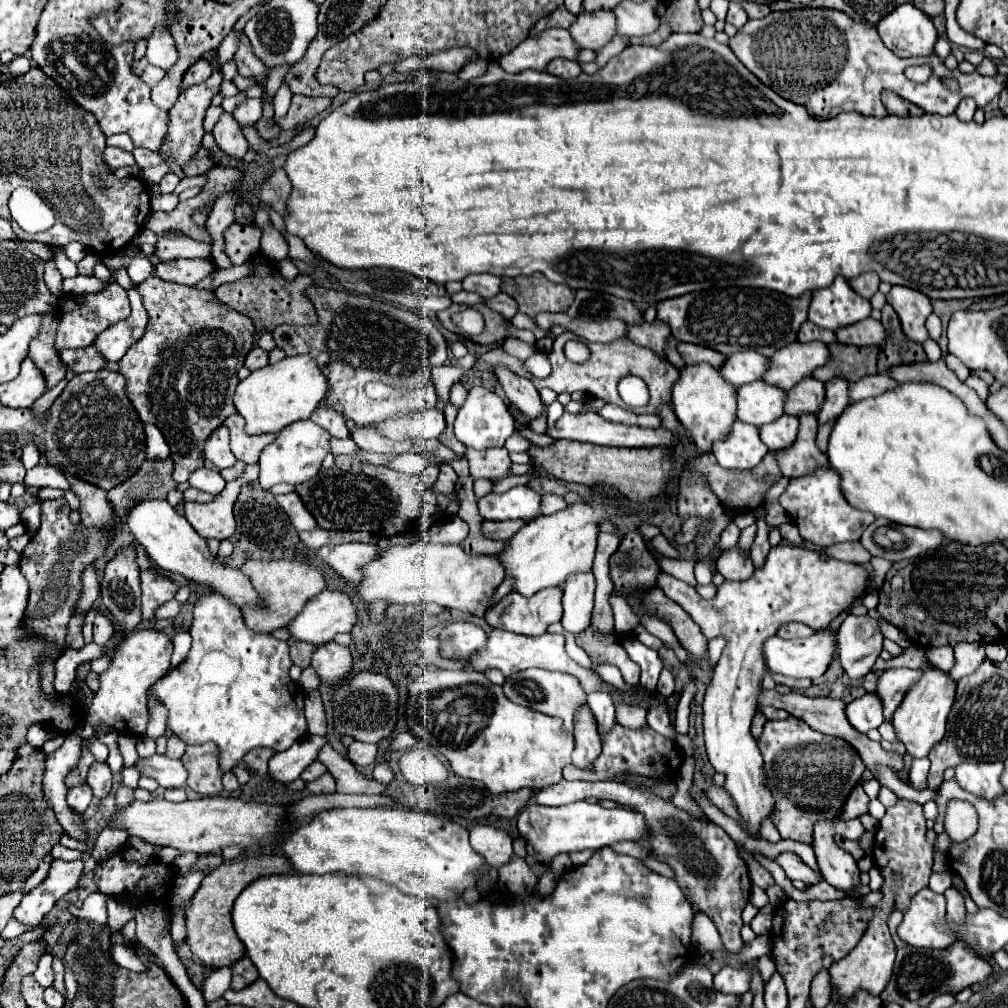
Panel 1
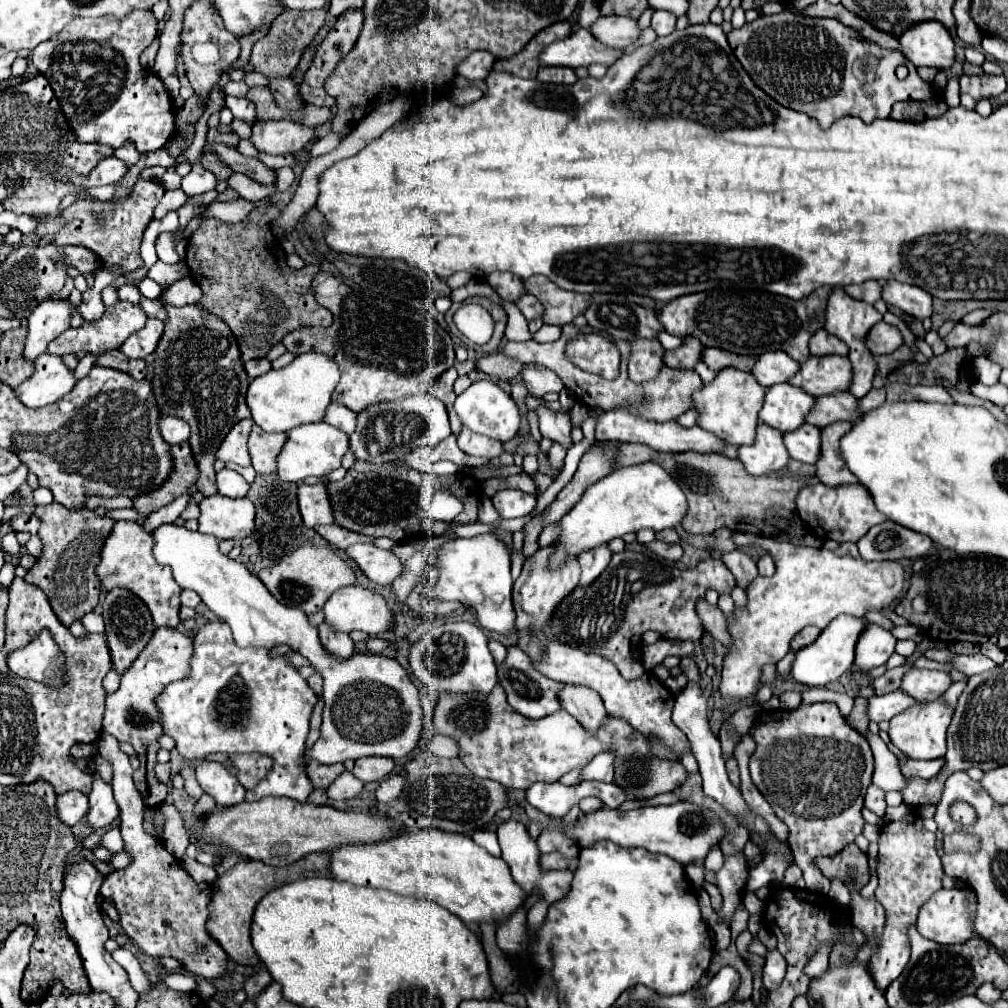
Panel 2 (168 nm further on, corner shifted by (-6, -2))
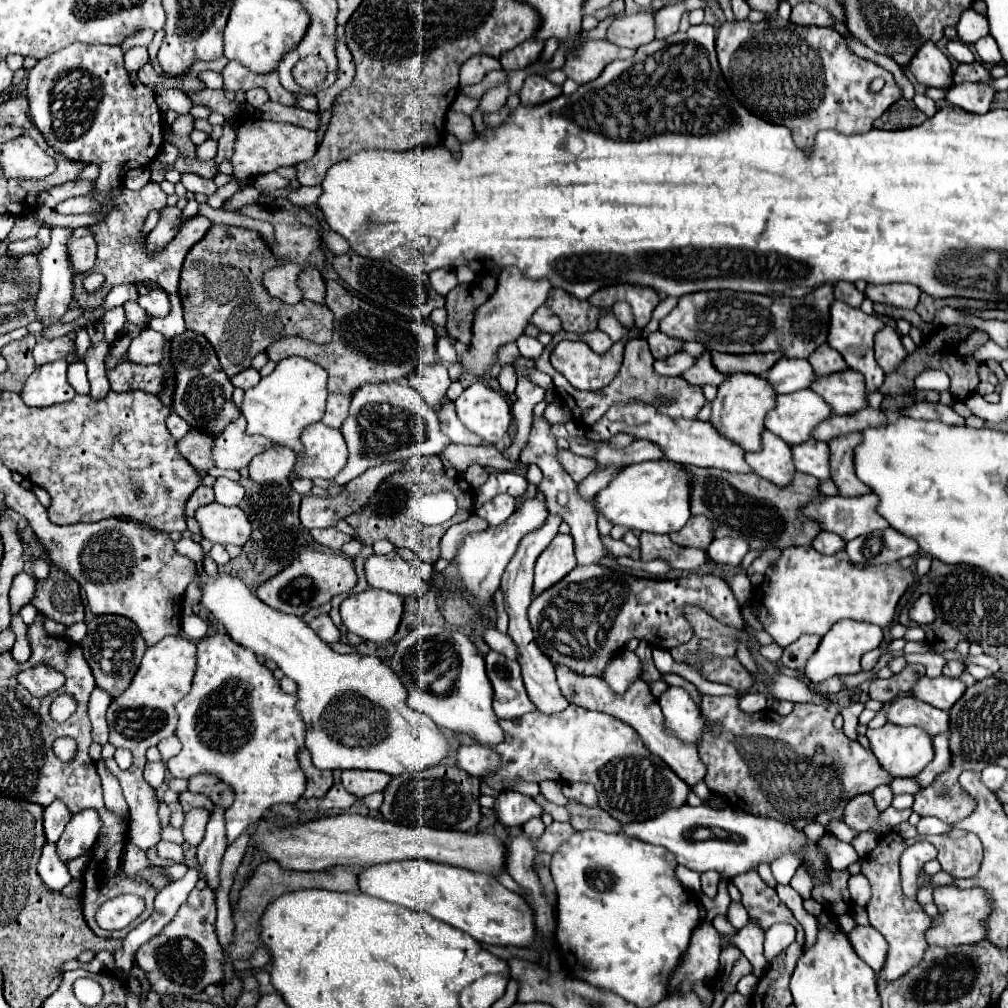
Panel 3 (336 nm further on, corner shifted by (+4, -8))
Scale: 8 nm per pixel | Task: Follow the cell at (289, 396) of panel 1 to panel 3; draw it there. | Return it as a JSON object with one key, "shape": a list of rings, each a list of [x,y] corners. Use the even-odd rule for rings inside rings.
{"shape":[[[290,356],[278,362],[272,374],[264,376],[254,388],[244,392],[242,416],[248,422],[248,434],[260,434],[272,442],[300,450],[300,432],[304,426],[318,422],[324,416],[326,406],[326,380],[328,374],[316,362],[310,362],[302,356]]]}

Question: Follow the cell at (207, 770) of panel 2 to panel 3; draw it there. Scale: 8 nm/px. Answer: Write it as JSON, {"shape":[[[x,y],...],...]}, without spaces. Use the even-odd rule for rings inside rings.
{"shape":[[[214,804],[214,810],[210,812],[210,820],[206,824],[204,840],[198,846],[198,862],[200,872],[204,874],[208,886],[216,890],[218,886],[218,868],[220,860],[226,850],[226,828],[224,828],[224,808]]]}

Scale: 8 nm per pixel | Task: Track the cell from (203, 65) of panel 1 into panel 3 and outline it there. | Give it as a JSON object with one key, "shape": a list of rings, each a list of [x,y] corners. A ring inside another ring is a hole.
{"shape":[[[170,88],[170,90],[164,90],[158,94],[156,98],[158,106],[162,112],[166,110],[174,110],[174,112],[190,112],[192,108],[192,100],[186,92],[182,90],[176,90],[176,88]]]}

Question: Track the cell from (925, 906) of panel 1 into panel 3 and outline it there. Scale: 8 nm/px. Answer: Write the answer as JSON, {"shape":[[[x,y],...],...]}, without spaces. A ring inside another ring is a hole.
{"shape":[[[942,886],[934,890],[934,904],[938,906],[938,914],[932,918],[932,926],[926,930],[926,942],[930,946],[948,948],[984,940],[982,922],[990,914],[984,890],[958,890],[956,886]]]}

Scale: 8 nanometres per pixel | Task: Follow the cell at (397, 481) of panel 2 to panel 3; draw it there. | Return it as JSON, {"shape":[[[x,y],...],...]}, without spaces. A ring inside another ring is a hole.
{"shape":[[[418,456],[418,458],[410,458],[404,460],[402,470],[398,470],[396,474],[390,474],[376,490],[376,494],[370,498],[368,506],[364,506],[364,510],[358,510],[354,514],[346,516],[346,522],[356,530],[356,540],[372,546],[378,540],[390,540],[392,544],[396,544],[398,548],[410,548],[412,552],[416,552],[424,562],[436,562],[438,560],[438,542],[440,536],[444,536],[444,532],[458,522],[468,520],[468,516],[472,514],[472,498],[474,492],[472,488],[462,480],[462,478],[454,478],[454,480],[446,480],[440,478],[440,472],[444,470],[442,460],[438,456]],[[440,490],[448,490],[456,496],[458,500],[458,512],[452,520],[440,524],[440,526],[422,526],[416,524],[416,520],[412,518],[412,514],[408,514],[408,500],[416,500],[420,498],[424,492],[438,492]]]}

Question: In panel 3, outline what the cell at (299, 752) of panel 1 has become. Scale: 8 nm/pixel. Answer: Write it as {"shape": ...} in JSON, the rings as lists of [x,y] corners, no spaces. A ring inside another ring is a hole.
{"shape":[[[196,568],[196,582],[202,592],[200,604],[208,608],[212,618],[226,630],[226,634],[240,646],[252,650],[256,656],[264,660],[272,660],[278,668],[298,684],[298,710],[306,722],[306,748],[312,756],[312,762],[320,770],[378,770],[390,776],[398,776],[404,772],[422,772],[430,766],[440,764],[448,754],[448,742],[438,726],[426,714],[412,710],[408,706],[406,690],[392,674],[392,668],[384,664],[380,658],[362,656],[362,654],[338,654],[326,642],[322,642],[314,630],[300,618],[290,614],[280,614],[272,610],[268,604],[260,602],[260,598],[250,592],[250,588],[240,582],[236,576],[228,576],[218,572],[210,576],[204,568]]]}

